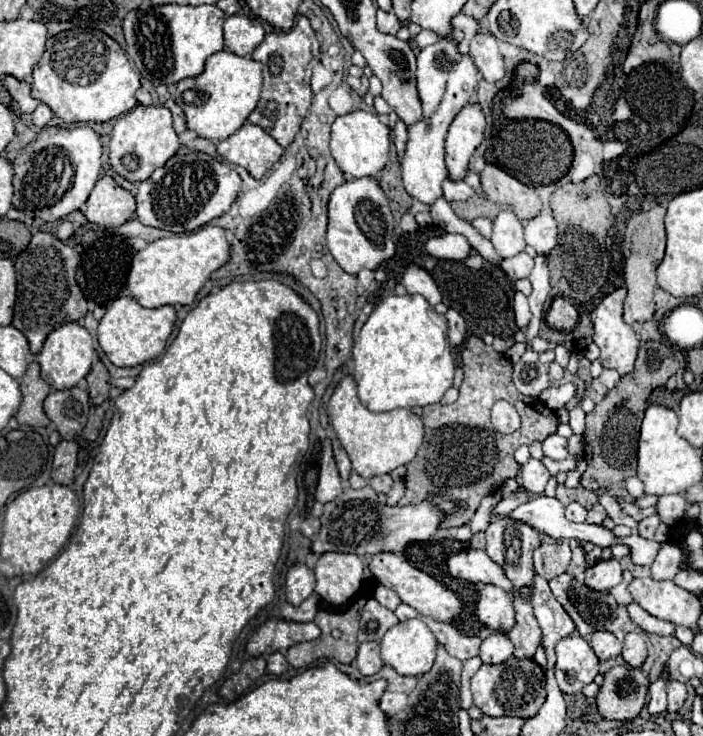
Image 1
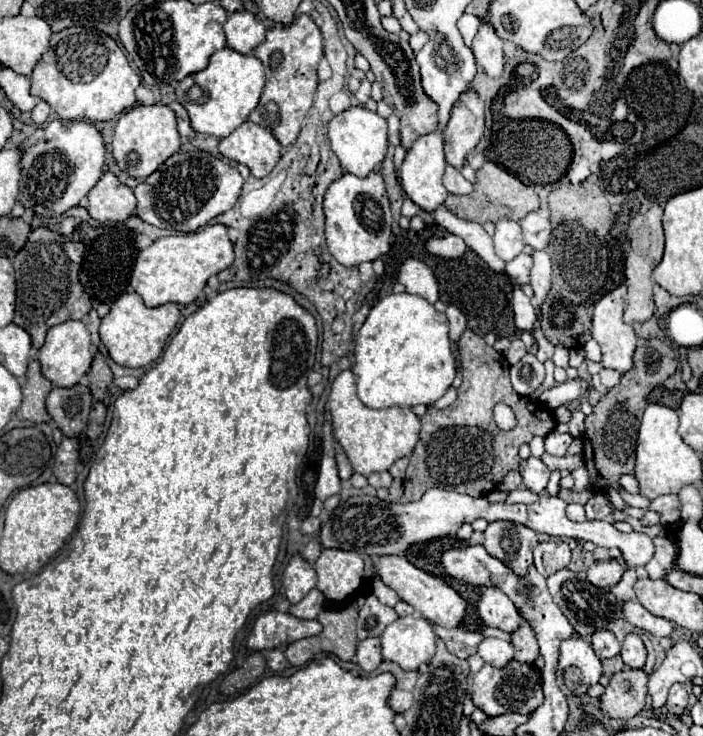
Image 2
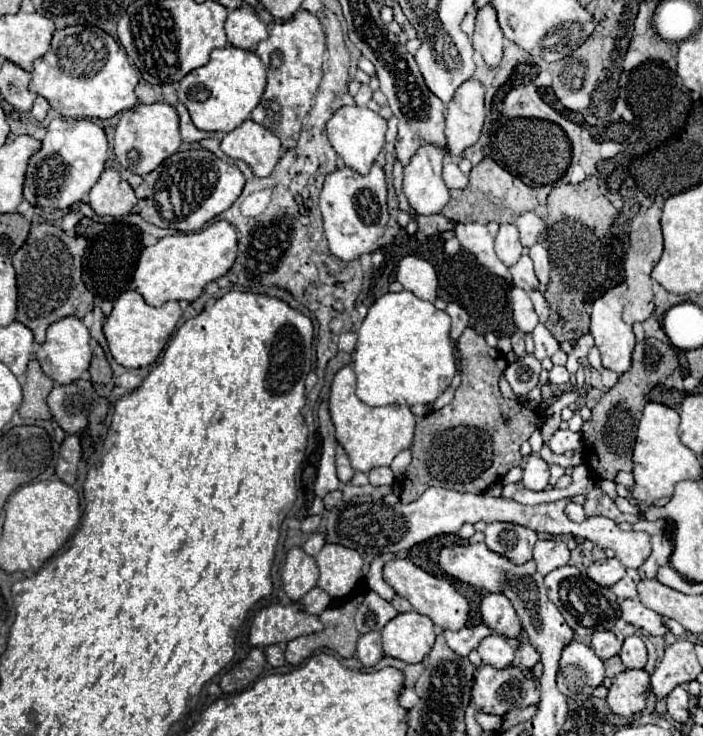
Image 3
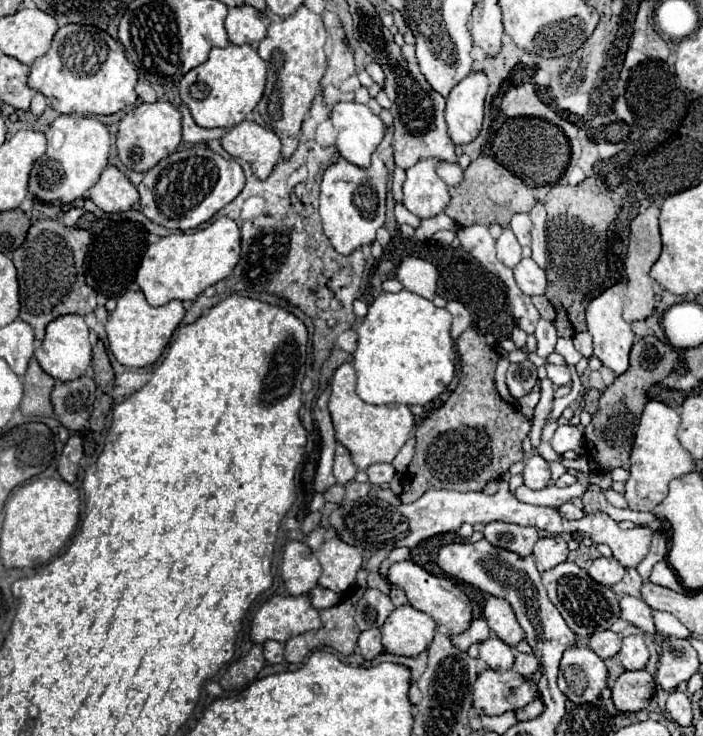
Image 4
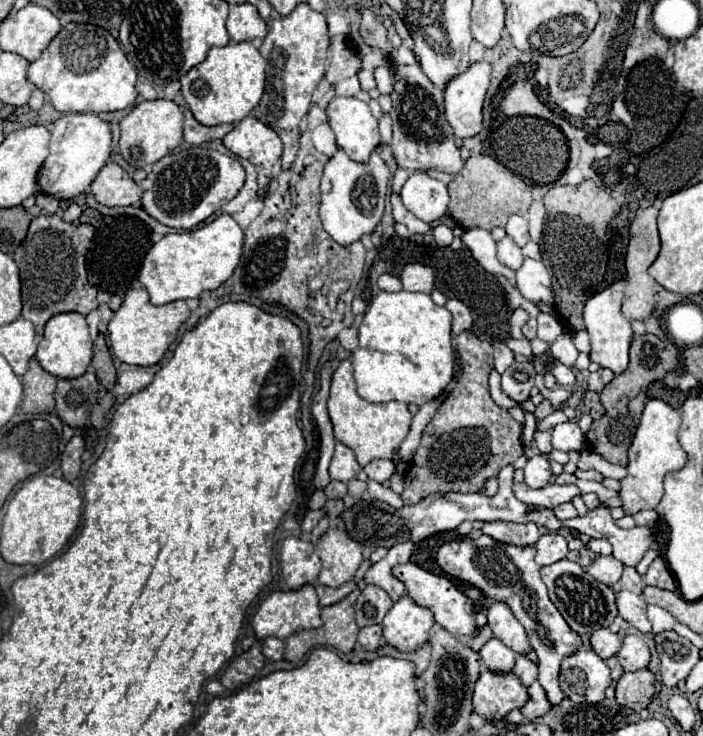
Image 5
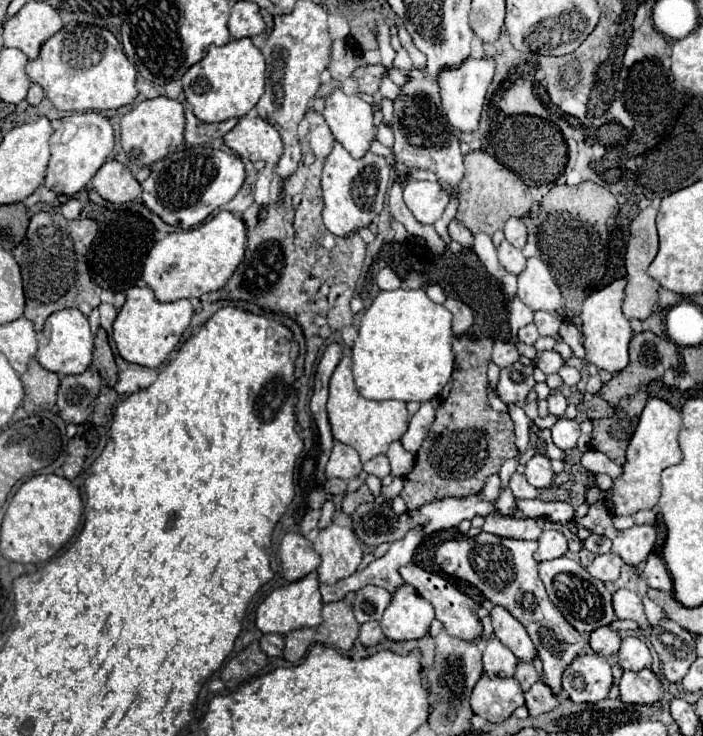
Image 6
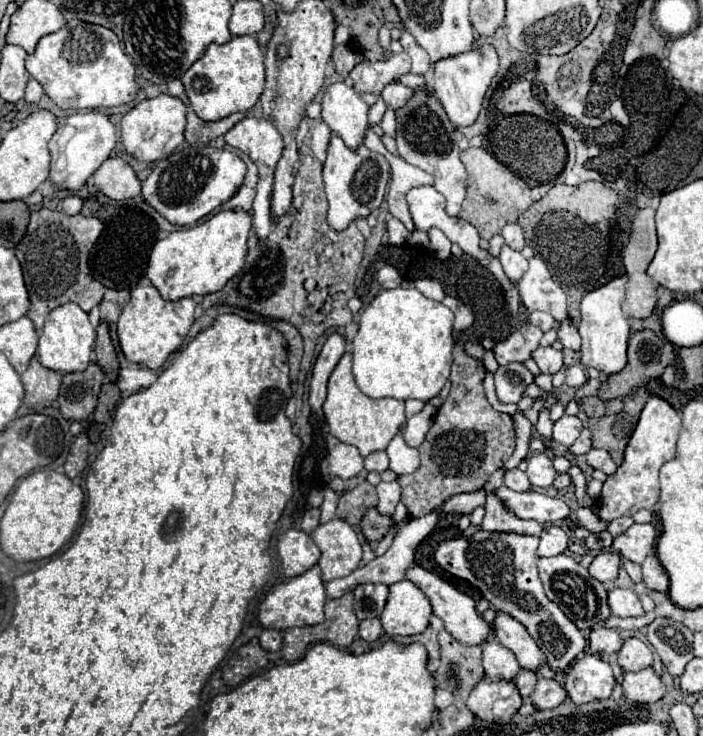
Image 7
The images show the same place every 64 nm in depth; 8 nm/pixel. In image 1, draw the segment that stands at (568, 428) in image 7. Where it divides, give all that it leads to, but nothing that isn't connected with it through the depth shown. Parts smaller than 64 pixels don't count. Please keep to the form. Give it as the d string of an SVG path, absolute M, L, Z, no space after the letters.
M550 434L550 436L542 442L542 446L544 446L544 454L546 454L548 458L552 458L552 460L564 460L564 458L568 456L568 450L566 450L568 440L562 438L560 434Z

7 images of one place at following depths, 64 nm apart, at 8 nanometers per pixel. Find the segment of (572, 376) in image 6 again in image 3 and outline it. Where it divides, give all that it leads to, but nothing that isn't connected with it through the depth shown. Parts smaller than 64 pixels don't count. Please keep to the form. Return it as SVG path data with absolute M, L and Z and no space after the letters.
M552 366L550 370L550 382L554 386L564 386L570 382L570 372L564 366Z

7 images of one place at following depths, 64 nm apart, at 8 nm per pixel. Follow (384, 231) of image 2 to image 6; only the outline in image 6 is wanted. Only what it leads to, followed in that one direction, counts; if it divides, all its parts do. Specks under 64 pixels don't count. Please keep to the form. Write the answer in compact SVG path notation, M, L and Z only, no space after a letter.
M334 142L332 152L324 162L322 190L324 190L324 224L336 236L348 236L352 230L368 226L384 206L384 194L390 182L390 164L384 156L366 152L362 158L352 158L340 142Z

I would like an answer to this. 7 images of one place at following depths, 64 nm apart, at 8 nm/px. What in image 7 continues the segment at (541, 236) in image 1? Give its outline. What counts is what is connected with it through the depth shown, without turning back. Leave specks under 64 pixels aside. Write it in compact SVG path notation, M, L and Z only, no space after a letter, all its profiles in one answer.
M506 224L502 228L502 236L506 240L506 244L512 248L512 250L522 250L524 248L524 232L518 224Z

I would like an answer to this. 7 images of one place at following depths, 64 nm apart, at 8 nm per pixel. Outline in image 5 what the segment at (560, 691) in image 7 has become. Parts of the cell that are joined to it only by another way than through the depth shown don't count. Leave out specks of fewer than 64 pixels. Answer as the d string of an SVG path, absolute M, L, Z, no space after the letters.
M534 682L534 684L528 688L528 696L530 696L530 698L528 698L528 702L524 704L524 708L522 708L522 714L526 716L526 720L536 720L538 716L550 712L552 704L548 702L546 692L544 692L544 688L542 688L538 682Z

